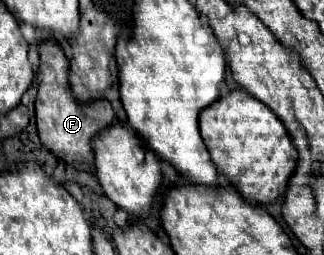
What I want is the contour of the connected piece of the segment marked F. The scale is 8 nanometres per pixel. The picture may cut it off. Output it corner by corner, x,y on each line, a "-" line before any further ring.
48,37
40,49
40,63
38,63
38,97
36,97
36,125
40,141
64,163
86,169
92,167
94,153
92,153
92,137
102,131
104,127
116,123
116,115
112,105
106,99
96,99
88,105
80,103
68,85
68,59
60,47
60,43

